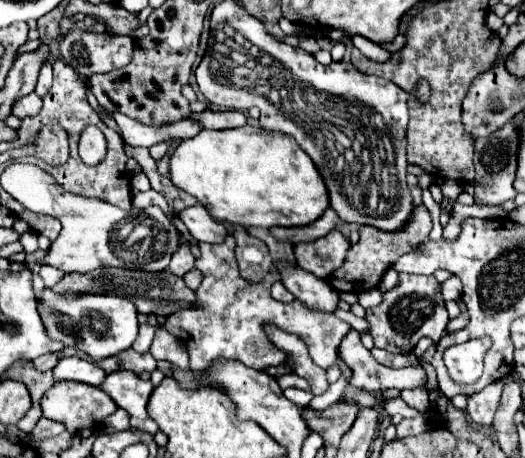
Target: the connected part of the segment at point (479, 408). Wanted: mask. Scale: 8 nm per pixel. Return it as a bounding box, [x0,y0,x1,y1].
[466,379,508,427]

